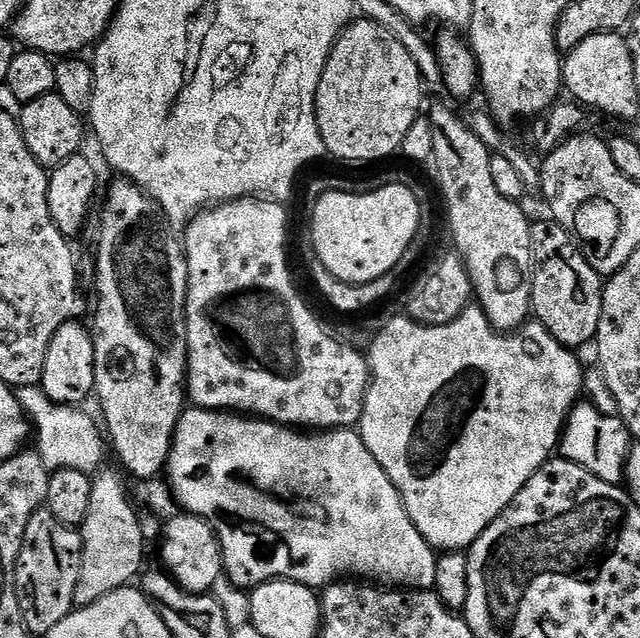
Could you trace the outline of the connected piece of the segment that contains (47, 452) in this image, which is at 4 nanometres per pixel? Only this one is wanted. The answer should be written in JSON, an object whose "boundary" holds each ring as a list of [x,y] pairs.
{"boundary":[[[38,386],[19,387],[16,395],[32,429],[33,447],[38,453],[38,459],[47,469],[71,468],[89,473],[90,466],[96,466],[103,460],[106,444],[101,429],[99,425],[97,428],[88,413],[81,412],[81,407],[52,402]]]}

